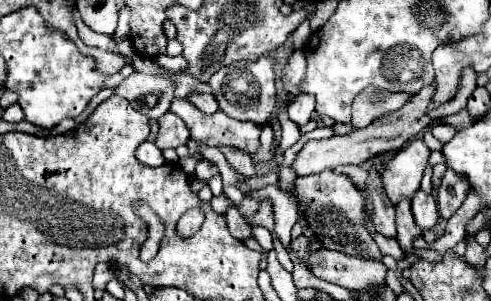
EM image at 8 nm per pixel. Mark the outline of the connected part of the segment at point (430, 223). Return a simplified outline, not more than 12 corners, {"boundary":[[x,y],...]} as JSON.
{"boundary":[[418,191],[412,213],[420,229],[436,229],[436,199]]}

